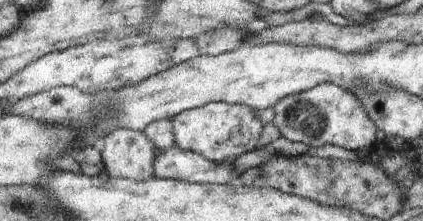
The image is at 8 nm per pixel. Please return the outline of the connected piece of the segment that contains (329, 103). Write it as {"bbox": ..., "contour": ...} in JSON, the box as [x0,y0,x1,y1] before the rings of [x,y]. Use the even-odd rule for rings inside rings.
{"bbox":[272,83,378,151],"contour":[[[321,83],[312,89],[289,95],[278,100],[272,109],[275,113],[272,122],[291,142],[302,142],[308,147],[335,144],[353,151],[371,149],[378,144],[377,125],[366,114],[358,98],[333,83]]]}

